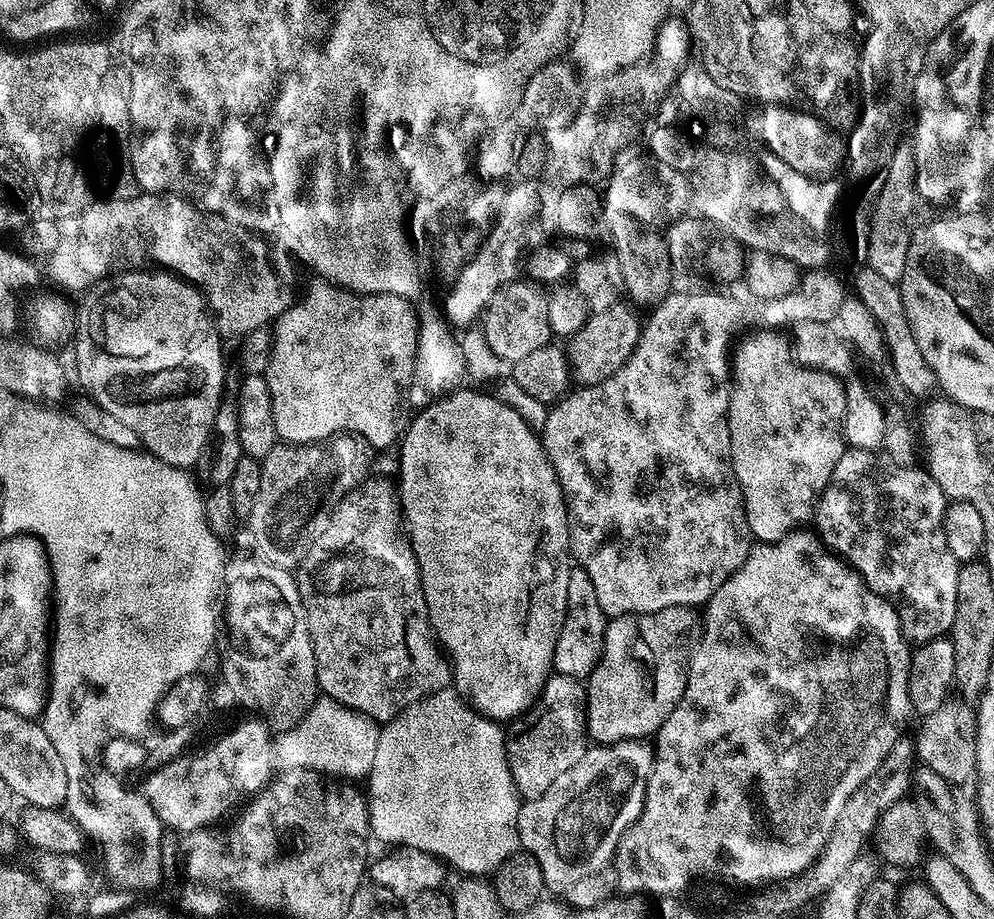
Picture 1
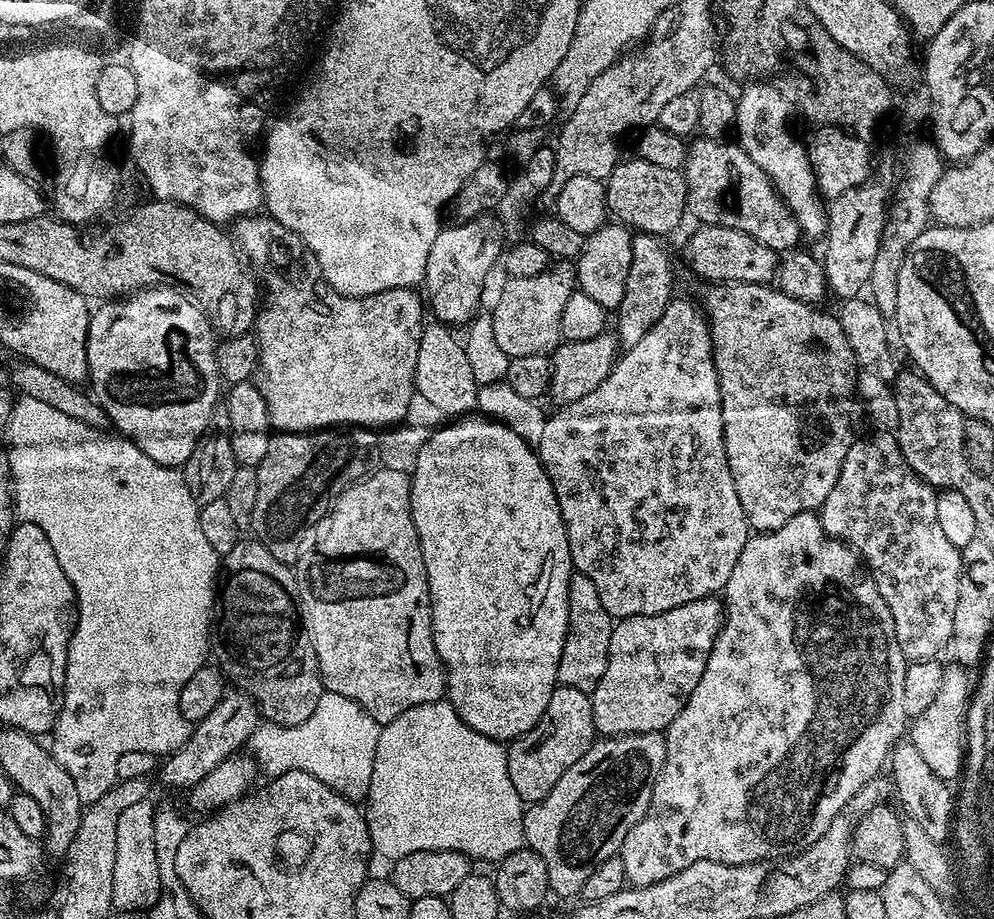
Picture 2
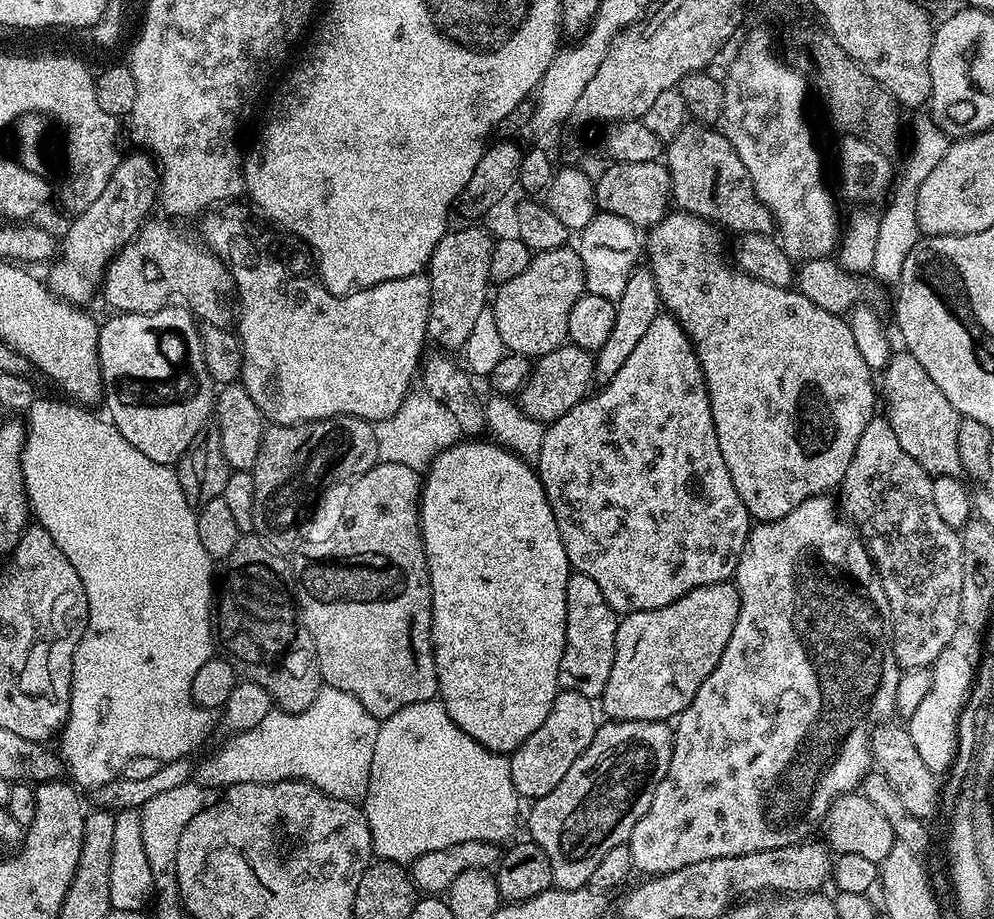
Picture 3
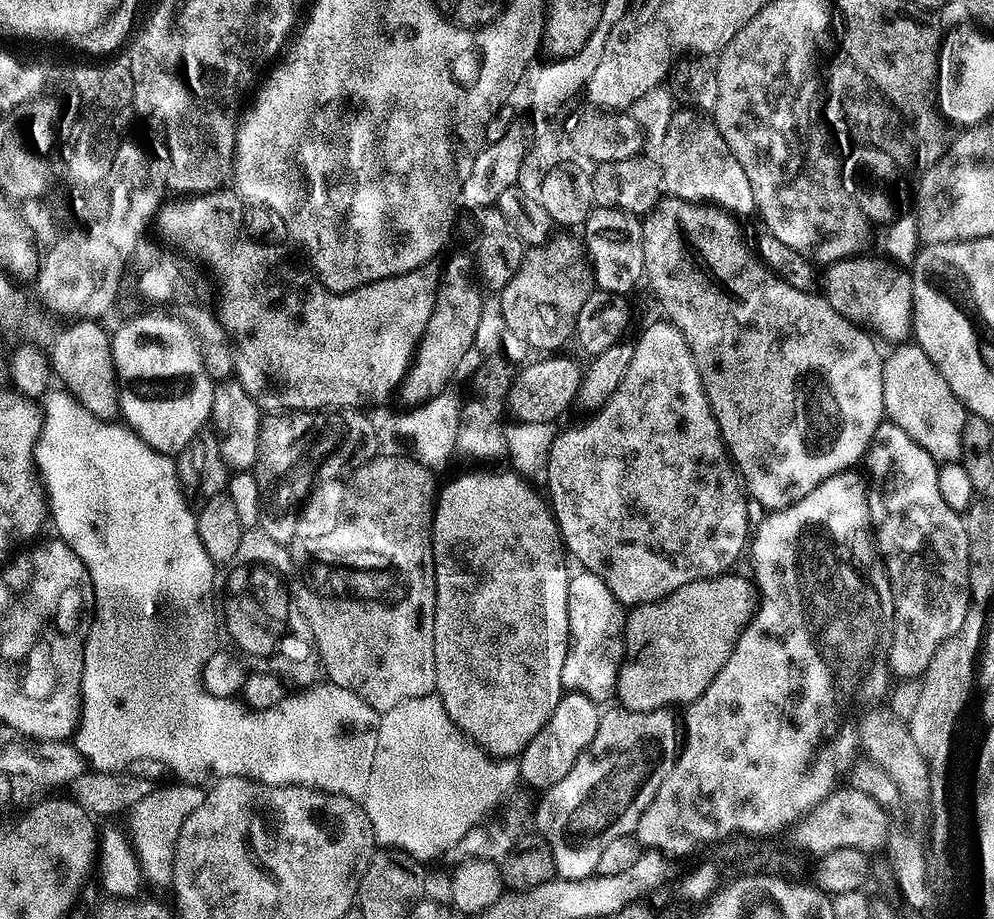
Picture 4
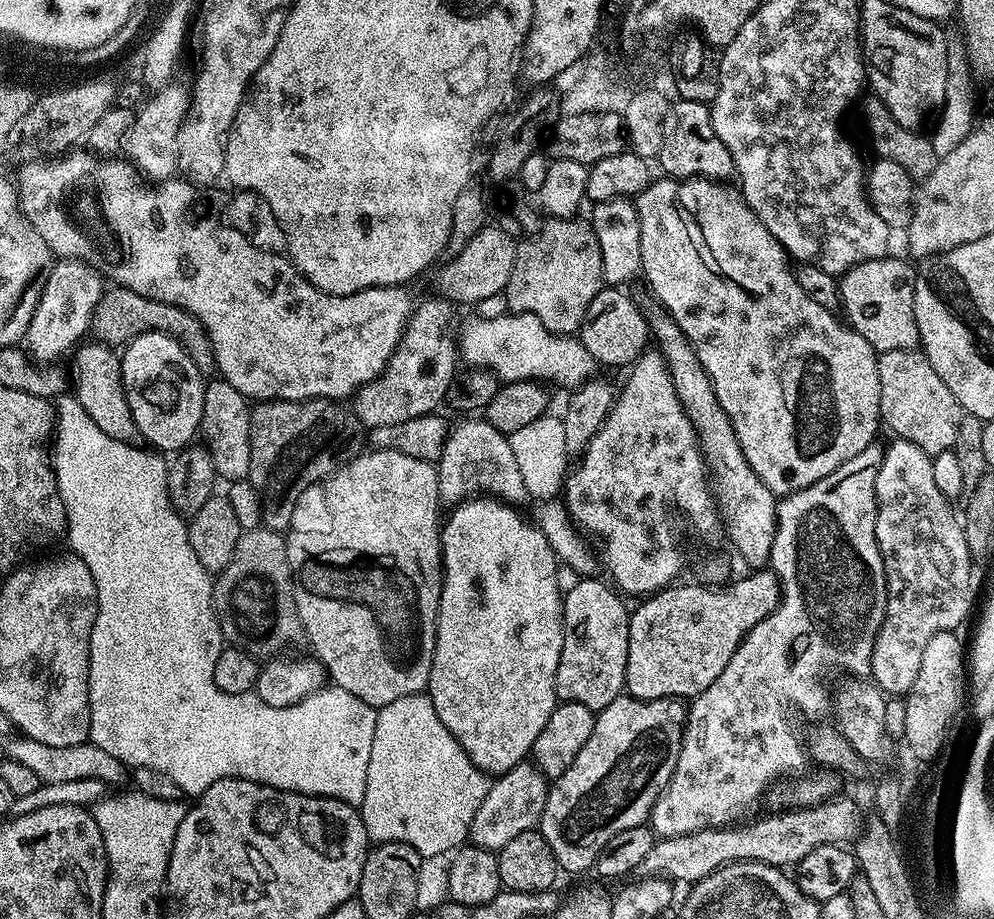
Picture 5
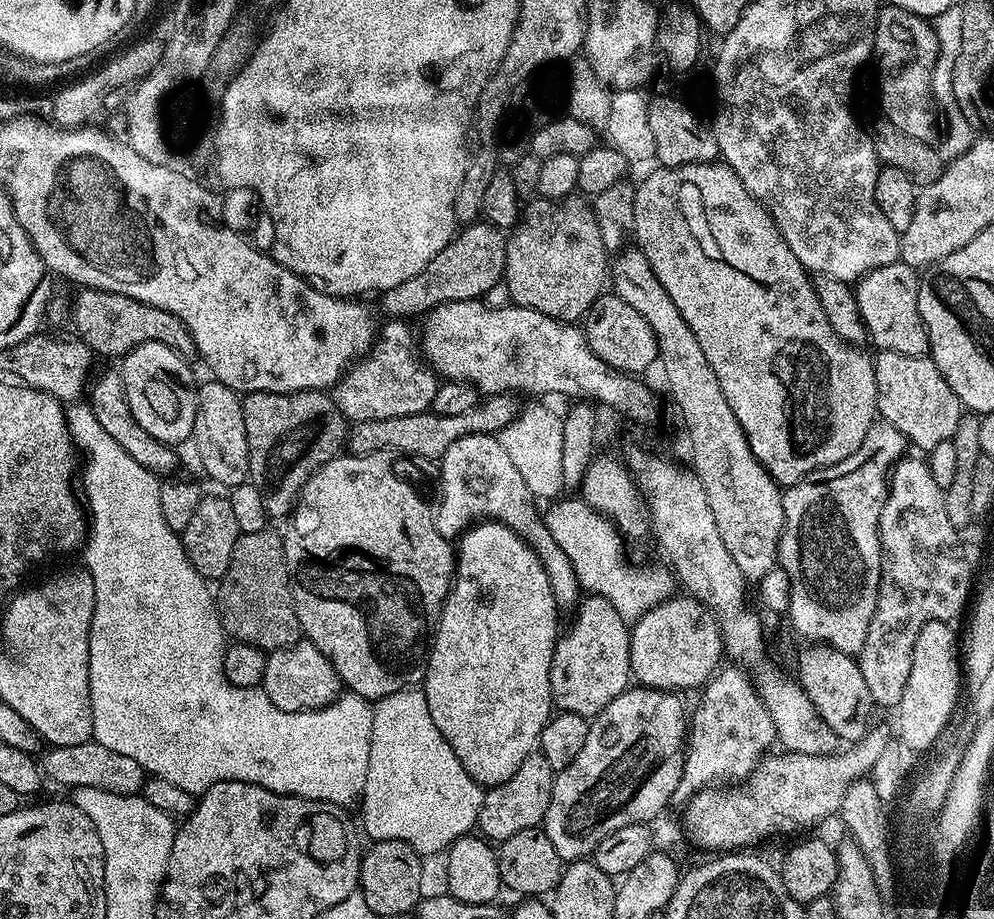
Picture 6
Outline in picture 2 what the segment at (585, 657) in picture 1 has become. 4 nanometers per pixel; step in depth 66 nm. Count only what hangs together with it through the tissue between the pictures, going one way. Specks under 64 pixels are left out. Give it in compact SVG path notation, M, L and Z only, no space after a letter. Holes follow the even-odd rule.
M573 571L568 583L568 633L562 646L562 656L558 662L557 681L563 687L592 693L598 686L602 674L606 674L606 662L610 658L610 638L614 617L602 606L598 590L590 578Z

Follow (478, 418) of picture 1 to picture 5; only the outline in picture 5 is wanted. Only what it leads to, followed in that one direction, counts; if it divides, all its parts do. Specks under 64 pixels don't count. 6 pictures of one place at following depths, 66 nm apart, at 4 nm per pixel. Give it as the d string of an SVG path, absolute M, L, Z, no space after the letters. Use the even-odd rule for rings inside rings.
M488 494L474 495L469 499L461 500L448 518L443 521L440 530L440 558L444 570L444 581L440 587L440 605L436 615L436 641L434 654L430 666L430 678L426 694L432 699L434 710L442 720L442 726L450 730L450 734L460 743L462 750L483 772L489 777L501 776L509 772L514 766L525 763L529 759L534 738L542 734L542 726L546 726L546 718L555 710L558 697L556 695L556 671L558 658L562 654L562 638L564 637L564 618L562 615L562 587L556 581L558 561L546 534L535 523L532 524L520 513L519 507L505 503L502 499L495 499Z

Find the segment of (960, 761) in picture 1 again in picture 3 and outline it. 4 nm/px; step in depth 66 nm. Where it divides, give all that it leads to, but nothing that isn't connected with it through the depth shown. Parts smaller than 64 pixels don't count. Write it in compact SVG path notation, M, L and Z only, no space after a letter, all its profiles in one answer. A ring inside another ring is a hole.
M957 635L951 644L947 644L932 663L930 691L922 700L918 710L906 721L910 738L914 738L914 750L922 762L926 762L926 770L943 777L953 765L957 750L957 732L959 730L959 716L965 705L969 703L968 695L974 692L974 660L972 664L972 636Z

